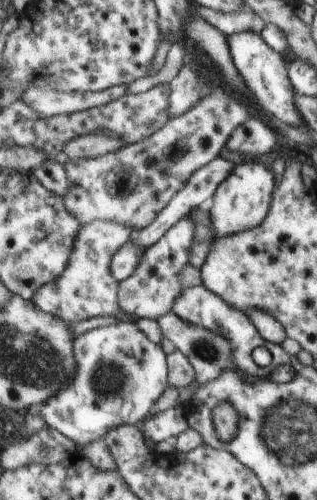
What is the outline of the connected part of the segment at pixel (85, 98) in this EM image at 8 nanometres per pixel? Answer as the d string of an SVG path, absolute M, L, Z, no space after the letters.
M124 84L102 92L84 93L31 86L23 93L21 99L26 102L26 106L32 106L32 110L42 118L54 118L109 104L126 96L127 87L128 84Z

